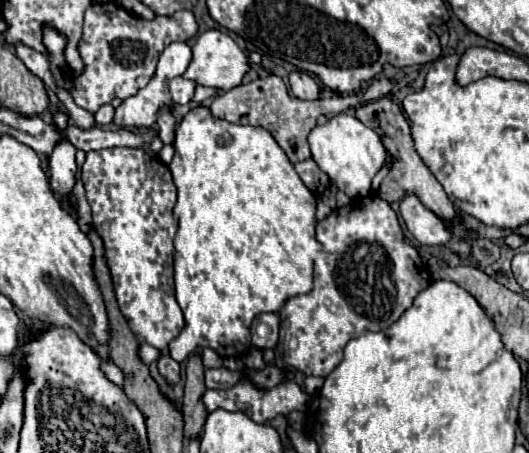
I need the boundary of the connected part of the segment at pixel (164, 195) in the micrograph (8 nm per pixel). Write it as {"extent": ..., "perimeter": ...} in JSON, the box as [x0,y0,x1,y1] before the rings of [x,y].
{"extent":[81,148,185,382],"perimeter":[[[109,148],[87,154],[81,178],[93,212],[93,226],[105,244],[119,308],[133,332],[163,352],[159,372],[169,382],[177,382],[179,364],[165,354],[167,344],[185,326],[173,286],[173,238],[177,232],[173,208],[177,190],[171,172],[159,158],[139,148]]]}

